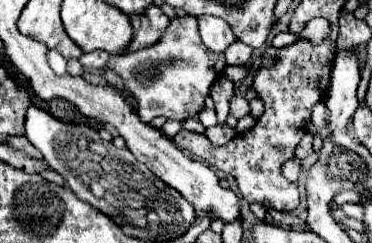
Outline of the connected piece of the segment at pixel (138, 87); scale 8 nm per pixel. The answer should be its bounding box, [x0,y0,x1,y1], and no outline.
[108,17,224,123]

